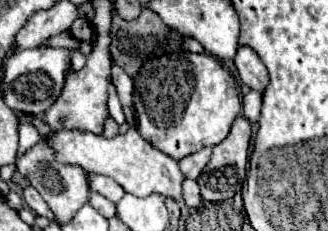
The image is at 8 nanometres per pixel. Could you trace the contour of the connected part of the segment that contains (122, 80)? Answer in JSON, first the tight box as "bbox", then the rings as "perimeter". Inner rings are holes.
{"bbox":[112,66,136,126],"perimeter":[[[112,66],[112,82],[118,90],[120,102],[124,106],[124,114],[126,114],[126,122],[130,126],[136,126],[136,108],[134,108],[134,82],[132,78],[120,68],[120,66]]]}

